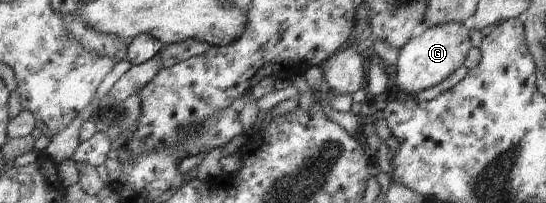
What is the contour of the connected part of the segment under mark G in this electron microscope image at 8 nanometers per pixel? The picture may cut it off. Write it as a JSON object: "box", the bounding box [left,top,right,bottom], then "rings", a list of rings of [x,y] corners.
{"box":[390,22,471,95],"rings":[[[449,22],[427,28],[418,37],[410,39],[398,51],[396,72],[390,77],[391,85],[406,95],[415,95],[444,81],[464,64],[471,49],[468,33],[463,23]]]}

